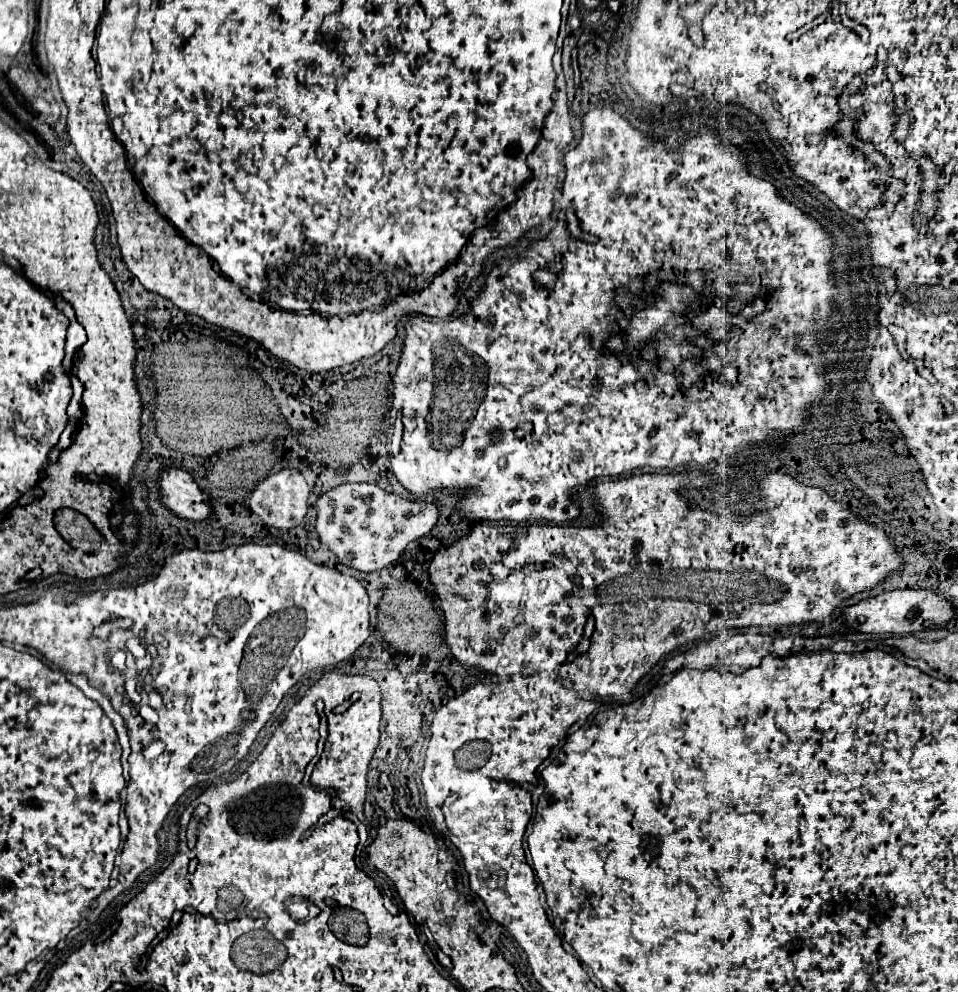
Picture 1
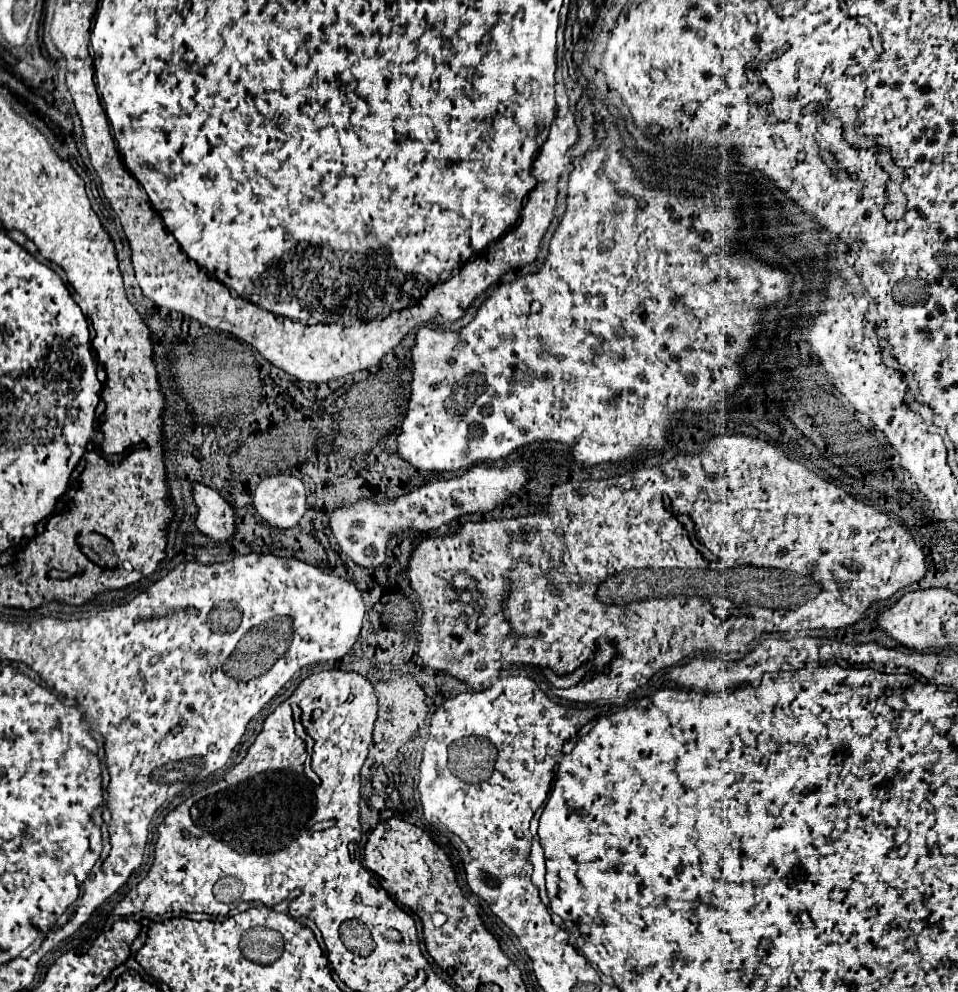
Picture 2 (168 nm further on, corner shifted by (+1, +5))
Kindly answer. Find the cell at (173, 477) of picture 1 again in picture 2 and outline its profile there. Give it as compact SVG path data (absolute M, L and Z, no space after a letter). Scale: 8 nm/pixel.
M192 483L192 497L198 507L196 527L218 543L228 541L234 535L234 509L218 495L216 489Z

